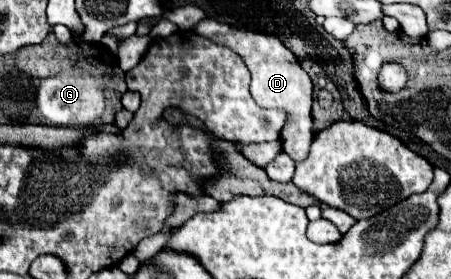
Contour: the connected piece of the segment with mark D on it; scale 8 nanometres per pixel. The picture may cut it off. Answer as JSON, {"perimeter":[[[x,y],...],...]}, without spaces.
{"perimeter":[[[205,19],[195,29],[197,35],[203,35],[215,43],[227,45],[235,53],[241,55],[245,65],[251,71],[251,95],[261,107],[281,107],[289,113],[289,121],[281,131],[283,151],[293,161],[303,161],[309,155],[309,145],[313,141],[311,131],[311,103],[313,103],[313,83],[309,75],[301,69],[299,59],[279,41],[279,37],[271,33],[259,33],[251,29],[239,29],[233,25],[225,25],[221,21]]]}

